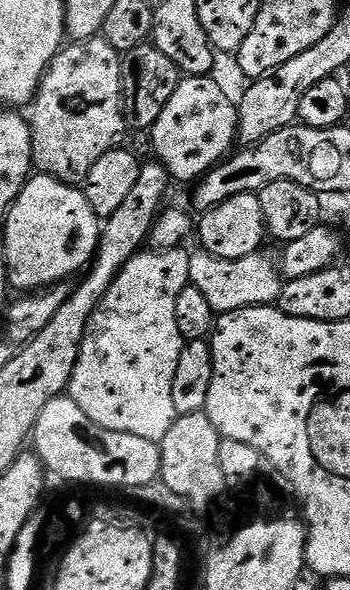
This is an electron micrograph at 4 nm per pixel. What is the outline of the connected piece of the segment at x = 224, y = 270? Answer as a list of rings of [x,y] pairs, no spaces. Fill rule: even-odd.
[[[202,250],[191,252],[189,258],[190,287],[201,290],[209,306],[217,314],[253,308],[256,306],[271,306],[276,303],[283,289],[285,280],[279,271],[278,263],[266,256],[266,251],[260,250],[245,258],[230,260],[217,258]]]

